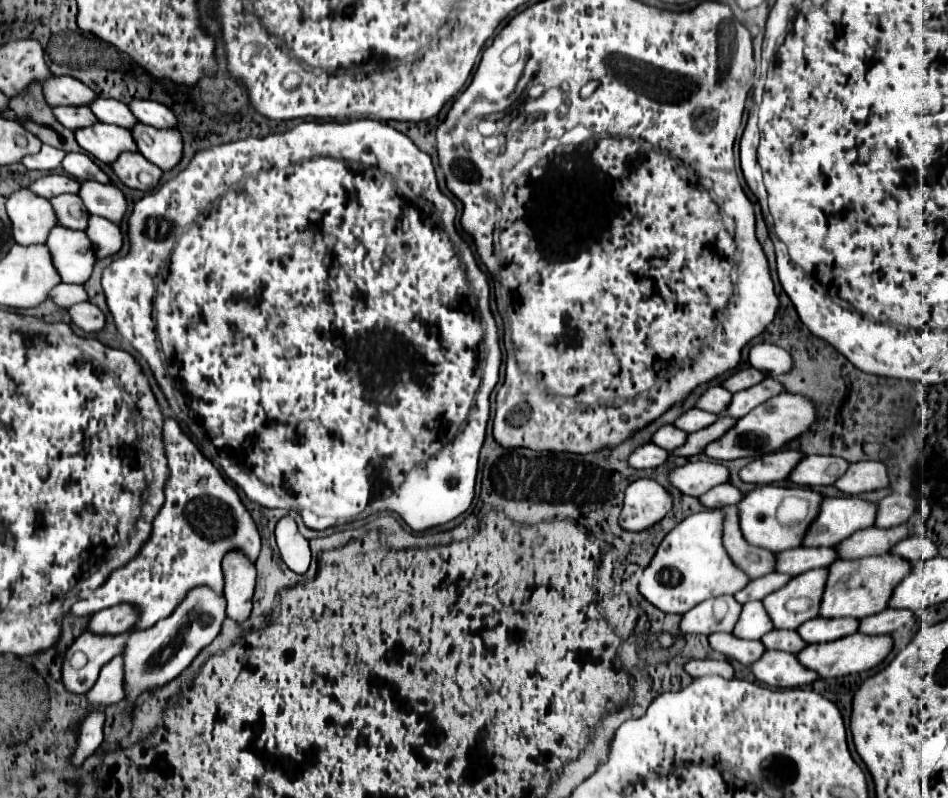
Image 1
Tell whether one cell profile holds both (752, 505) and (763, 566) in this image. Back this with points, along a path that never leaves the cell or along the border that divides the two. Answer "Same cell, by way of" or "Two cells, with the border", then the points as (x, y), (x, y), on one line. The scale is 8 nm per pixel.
Two cells, with the border (738, 506), (740, 527), (744, 539), (747, 539), (750, 545), (769, 549), (777, 554)

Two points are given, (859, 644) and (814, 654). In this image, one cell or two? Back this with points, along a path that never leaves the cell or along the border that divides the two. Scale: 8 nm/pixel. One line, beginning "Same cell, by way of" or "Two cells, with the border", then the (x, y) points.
Same cell, by way of (810, 659)

